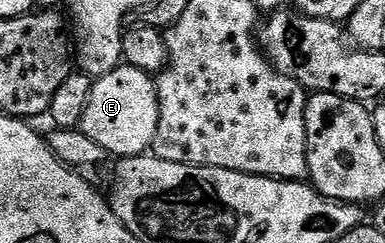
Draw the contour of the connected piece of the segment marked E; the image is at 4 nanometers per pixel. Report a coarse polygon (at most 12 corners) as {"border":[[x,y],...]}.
{"border":[[120,63],[94,78],[81,128],[112,158],[152,148],[156,78]]}

